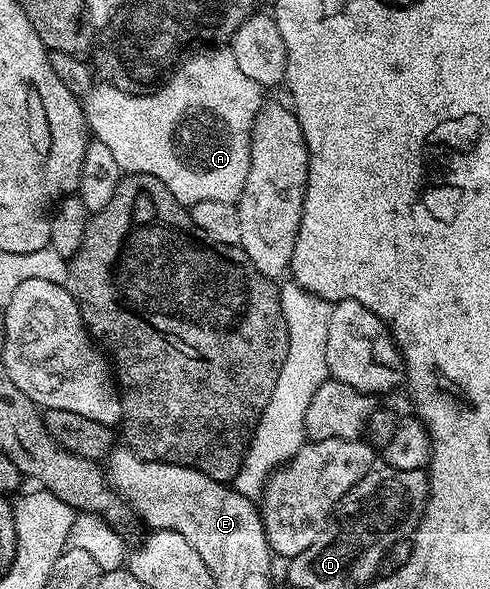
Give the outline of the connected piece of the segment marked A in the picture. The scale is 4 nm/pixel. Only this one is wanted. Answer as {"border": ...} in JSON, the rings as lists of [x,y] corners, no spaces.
{"border":[[[202,49],[197,53],[191,54],[186,62],[181,64],[178,70],[167,78],[165,83],[148,95],[129,95],[102,81],[91,87],[87,95],[84,96],[86,126],[89,134],[93,138],[104,141],[104,145],[108,145],[112,157],[116,157],[116,165],[121,167],[123,172],[131,175],[151,175],[160,181],[164,181],[164,185],[168,185],[168,193],[172,193],[172,197],[176,197],[176,201],[180,201],[183,205],[193,205],[200,201],[228,201],[229,203],[237,204],[238,198],[244,193],[244,185],[250,168],[250,134],[252,133],[252,125],[256,121],[256,113],[262,108],[264,102],[264,96],[262,96],[264,95],[264,89],[259,83],[252,81],[252,77],[247,77],[240,69],[240,65],[236,65],[236,57],[233,51],[229,49],[223,49],[223,51],[214,50],[218,49]]]}

